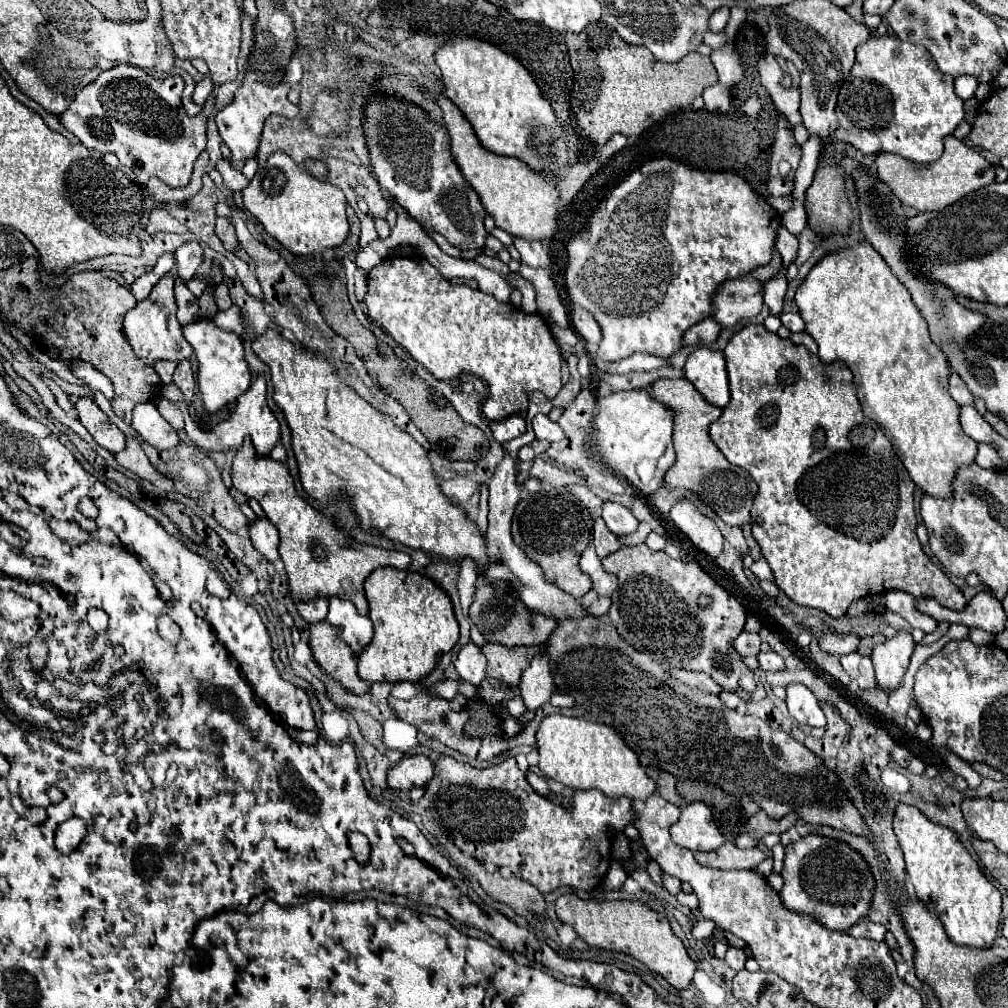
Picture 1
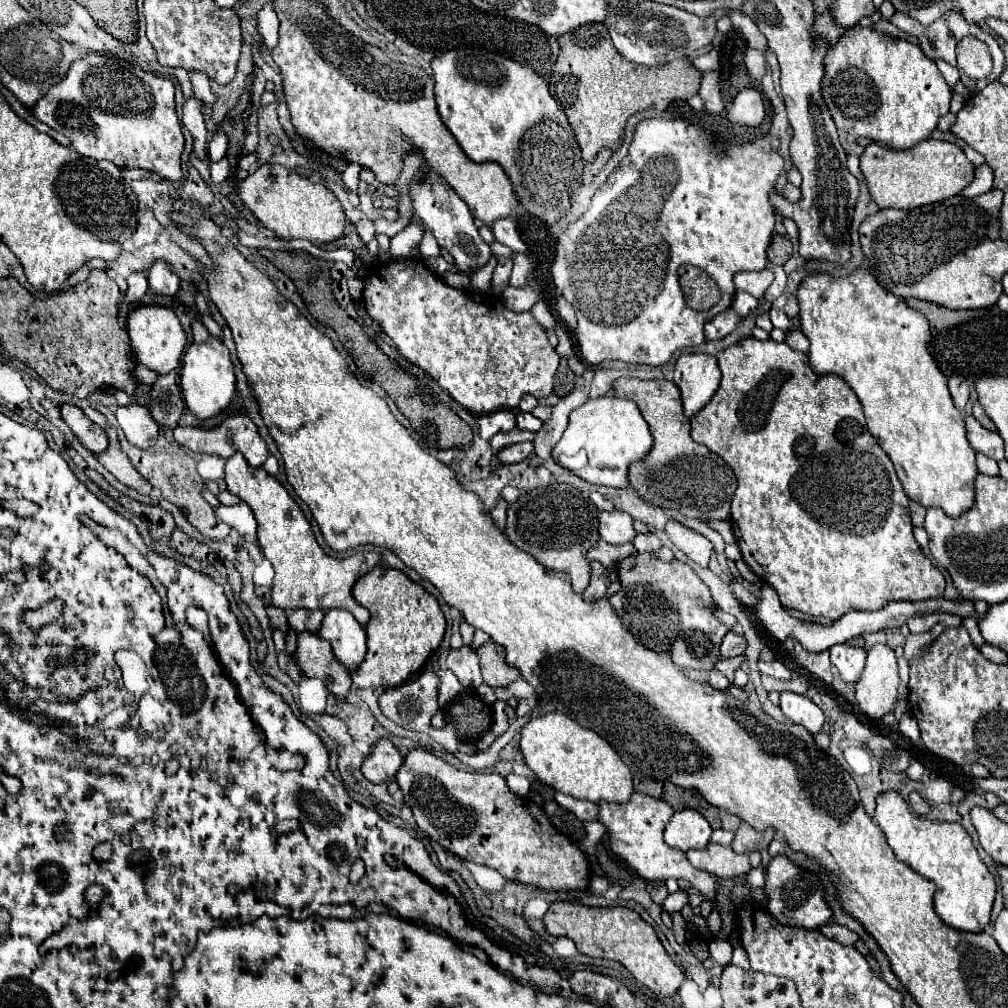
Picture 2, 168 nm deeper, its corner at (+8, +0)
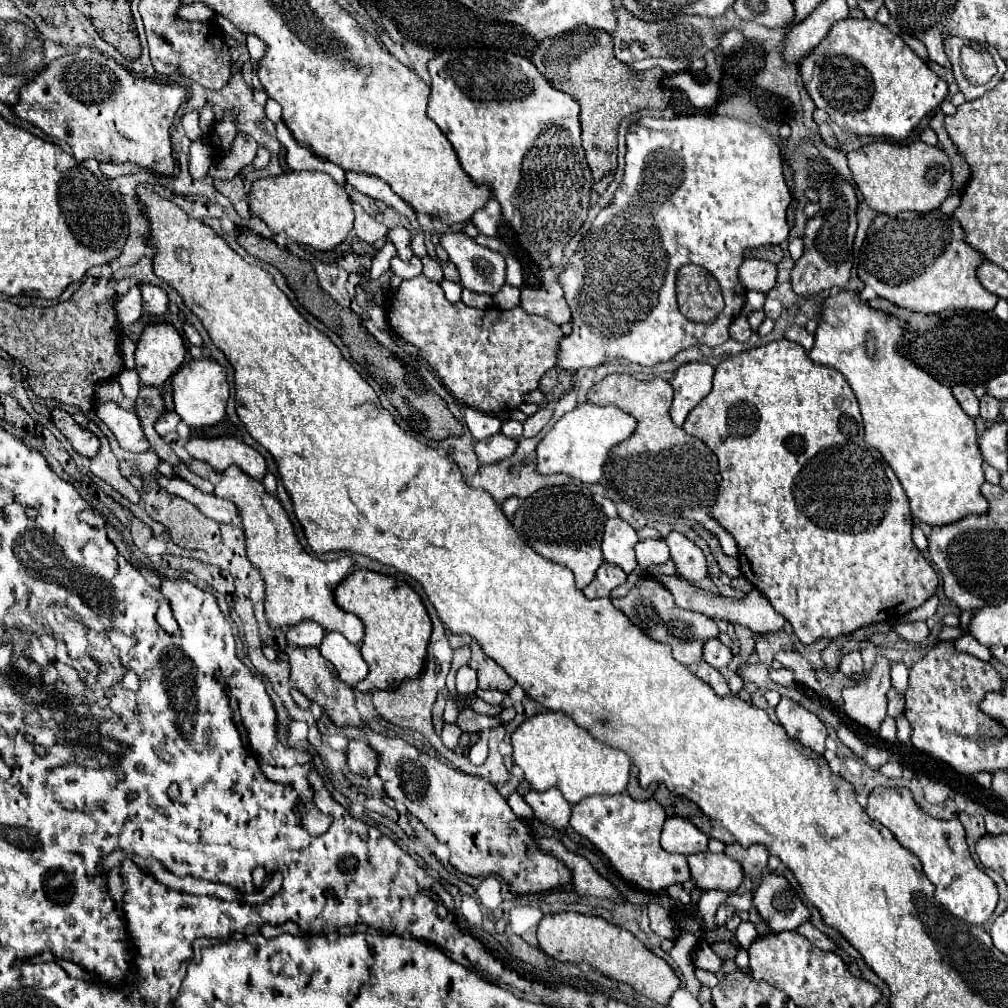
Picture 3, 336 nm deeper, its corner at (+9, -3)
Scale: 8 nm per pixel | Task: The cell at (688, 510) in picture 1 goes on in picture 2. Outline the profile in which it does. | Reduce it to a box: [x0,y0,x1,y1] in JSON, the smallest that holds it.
[665,520,713,566]

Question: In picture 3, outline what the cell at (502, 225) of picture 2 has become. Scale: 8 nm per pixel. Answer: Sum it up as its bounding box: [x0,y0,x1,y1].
[472,197,502,237]

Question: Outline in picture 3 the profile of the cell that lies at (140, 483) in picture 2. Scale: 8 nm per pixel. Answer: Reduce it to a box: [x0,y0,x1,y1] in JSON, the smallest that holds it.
[90,431,140,503]

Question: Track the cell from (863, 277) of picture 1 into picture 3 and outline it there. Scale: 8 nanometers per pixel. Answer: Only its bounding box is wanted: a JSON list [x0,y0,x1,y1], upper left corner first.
[808,291,988,527]

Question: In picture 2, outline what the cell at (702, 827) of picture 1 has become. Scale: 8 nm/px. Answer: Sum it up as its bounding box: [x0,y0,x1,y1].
[665,810,713,852]

